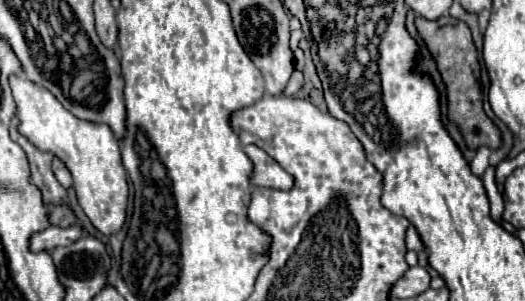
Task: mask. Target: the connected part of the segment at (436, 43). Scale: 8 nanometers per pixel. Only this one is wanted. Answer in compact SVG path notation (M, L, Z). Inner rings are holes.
M416 16L416 26L418 32L422 34L424 42L428 44L432 56L438 62L440 74L446 82L448 90L448 118L454 120L462 136L468 144L468 148L480 148L488 146L492 150L502 146L502 132L500 128L486 116L482 108L482 86L480 86L480 64L478 64L478 50L472 42L472 34L466 22L452 22L448 20L438 28L438 20L426 20L424 16Z

